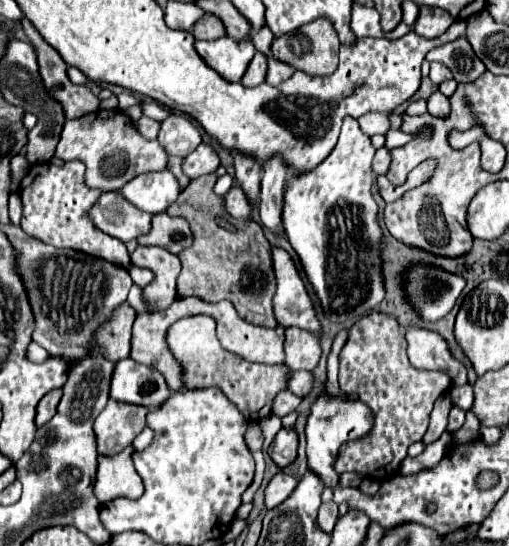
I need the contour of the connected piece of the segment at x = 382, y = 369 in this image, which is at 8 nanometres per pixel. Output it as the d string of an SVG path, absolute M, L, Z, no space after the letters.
M369 312L349 328L349 338L339 354L338 381L342 393L357 396L375 414L375 426L367 438L345 442L333 462L335 472L355 472L367 478L389 480L399 472L407 448L419 442L429 426L435 400L449 390L449 376L415 370L405 354L407 342L397 320L381 312Z

